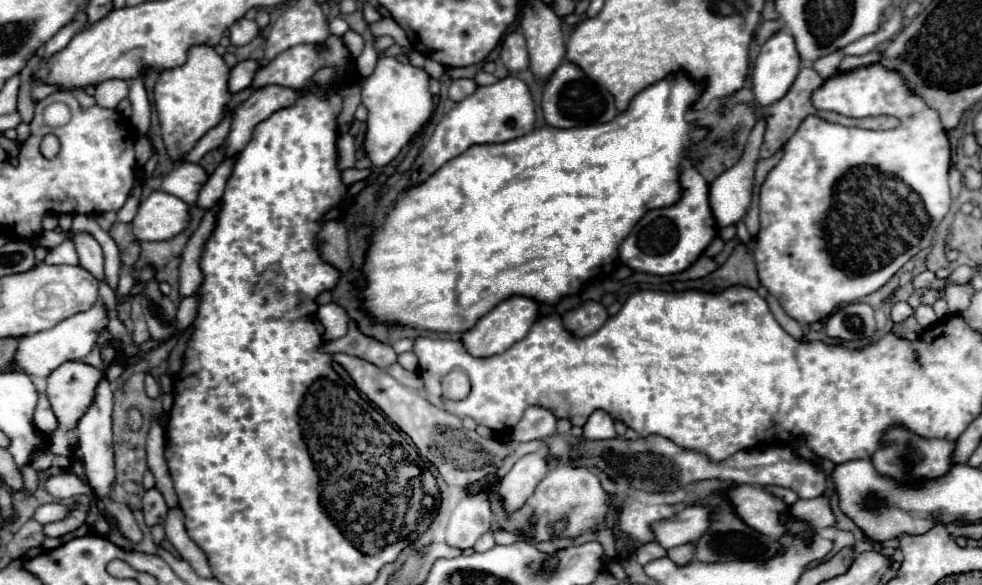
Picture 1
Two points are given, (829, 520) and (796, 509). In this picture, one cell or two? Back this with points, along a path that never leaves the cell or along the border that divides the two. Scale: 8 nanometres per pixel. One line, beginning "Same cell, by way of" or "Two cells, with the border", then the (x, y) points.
Same cell, by way of (815, 506)

